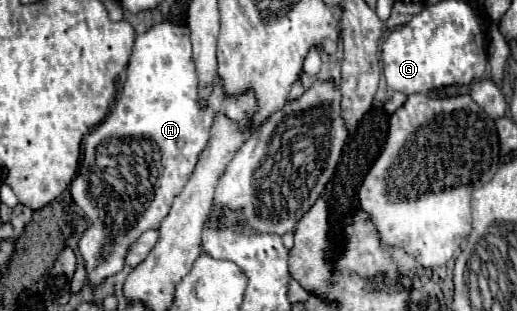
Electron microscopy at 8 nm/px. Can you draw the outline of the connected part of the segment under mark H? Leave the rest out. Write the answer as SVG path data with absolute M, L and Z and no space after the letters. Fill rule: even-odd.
M163 20L151 26L145 34L137 36L127 66L127 80L123 92L117 98L109 116L83 138L83 162L77 178L71 182L73 202L89 220L89 228L79 238L79 252L85 258L87 280L91 284L101 284L107 276L119 272L125 266L125 254L133 240L139 238L145 230L159 228L161 220L171 208L173 198L181 192L191 172L195 170L197 158L209 140L209 128L219 112L225 112L237 122L247 122L255 112L255 98L253 94L243 94L239 98L225 96L221 80L217 80L213 94L205 102L205 108L199 106L197 74L191 56L187 26Z

